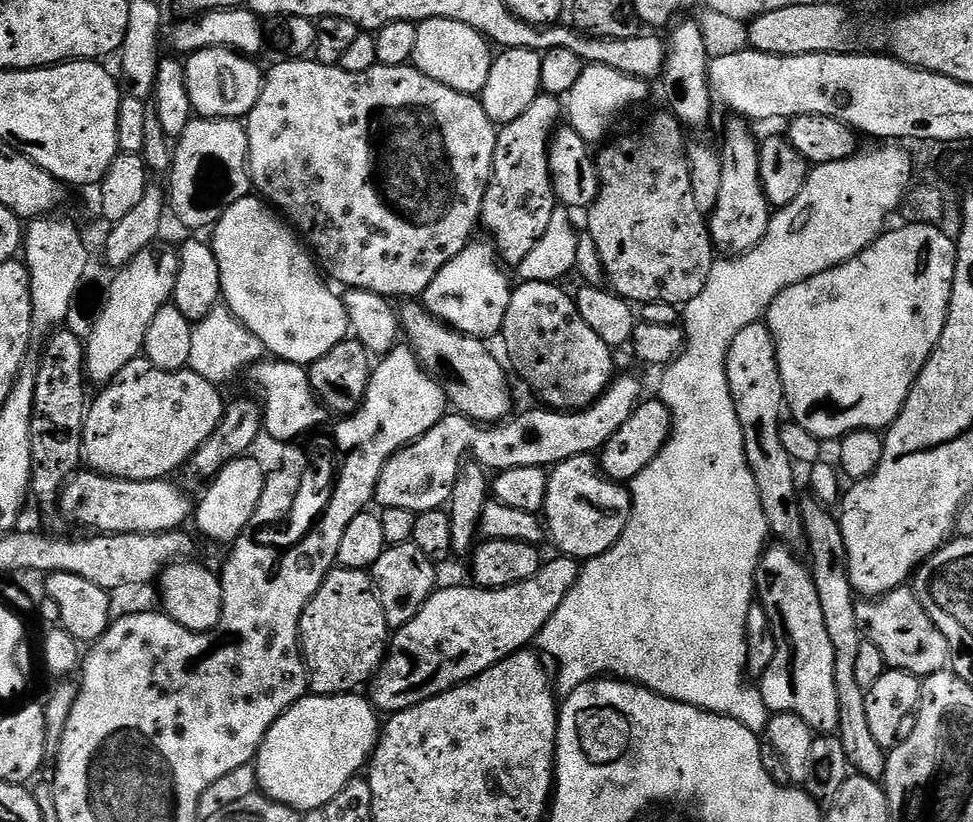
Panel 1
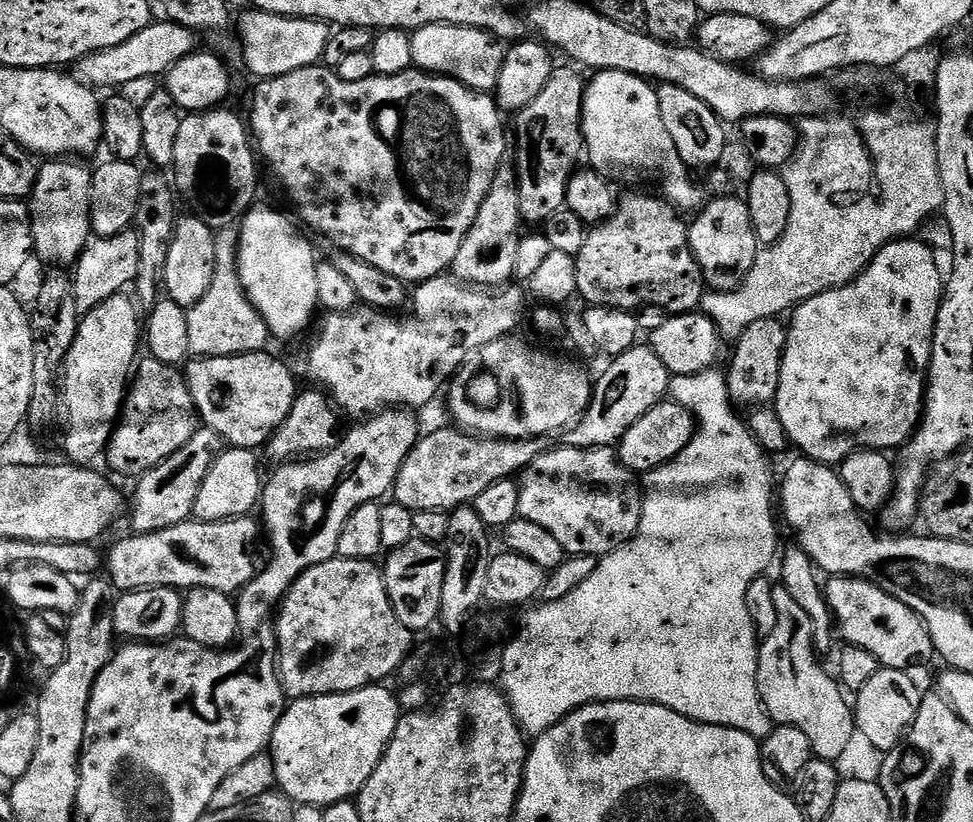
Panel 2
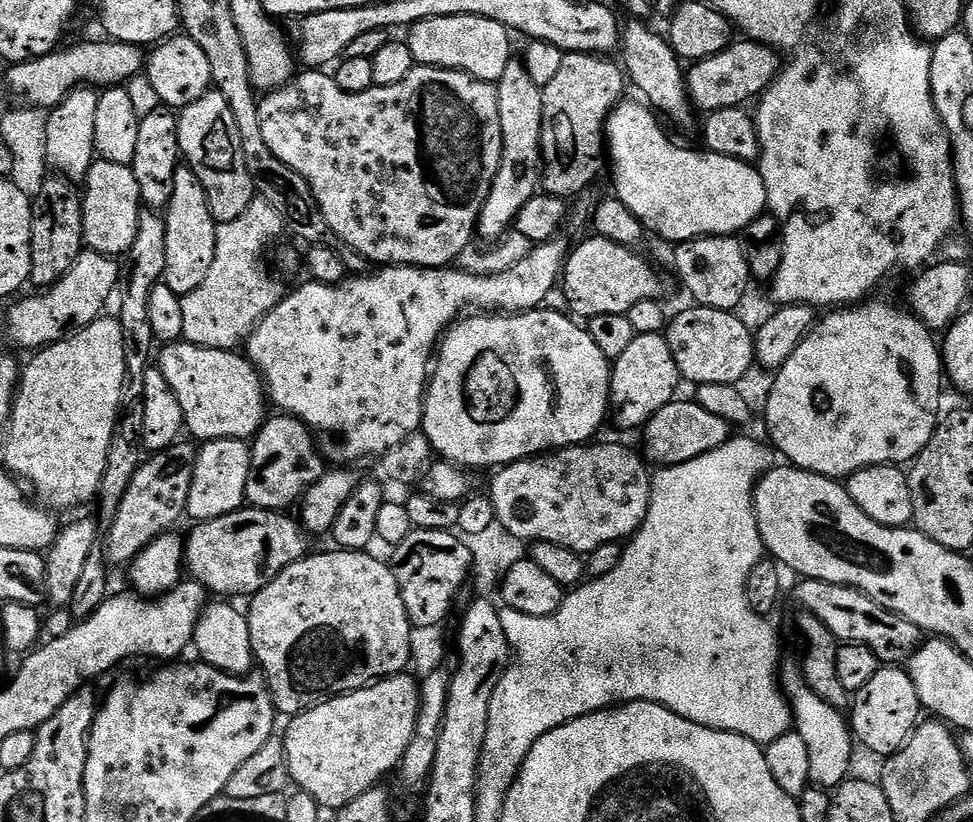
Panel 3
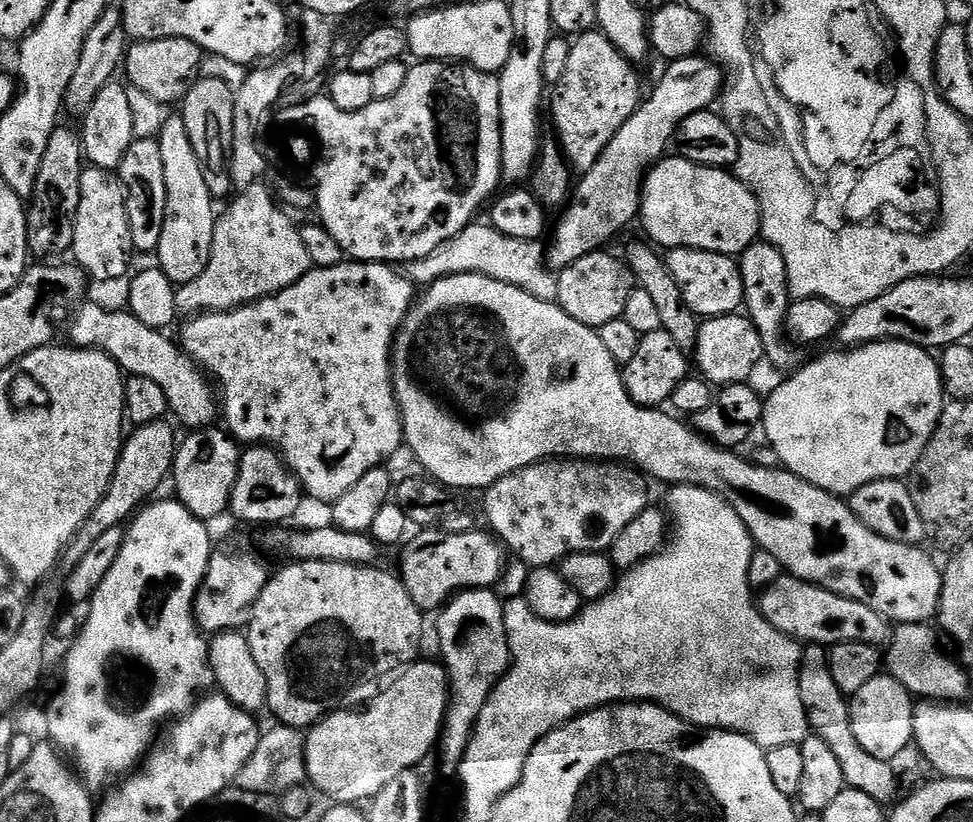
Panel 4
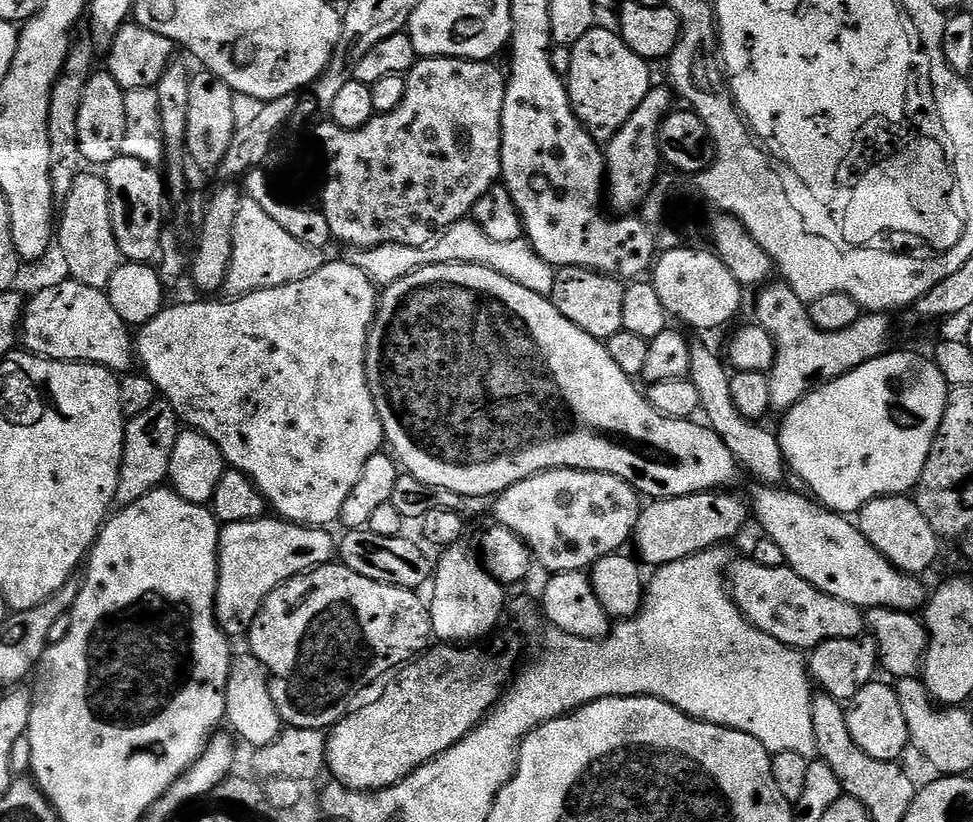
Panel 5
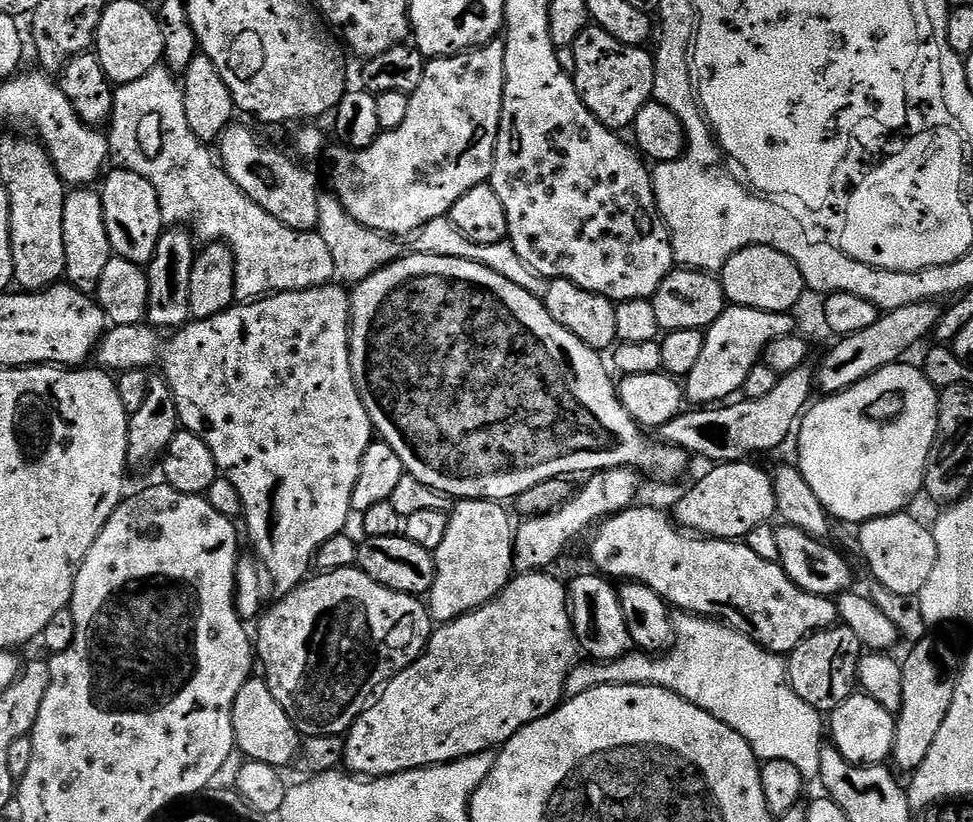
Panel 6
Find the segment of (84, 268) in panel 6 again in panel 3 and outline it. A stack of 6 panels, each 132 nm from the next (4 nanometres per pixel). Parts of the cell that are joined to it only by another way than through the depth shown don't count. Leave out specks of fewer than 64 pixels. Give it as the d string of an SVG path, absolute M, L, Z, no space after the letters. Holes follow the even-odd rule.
M97 159L90 166L88 177L82 182L84 205L84 243L102 256L123 257L138 238L138 222L142 205L138 178L134 178L127 164ZM84 188L84 190L83 190Z

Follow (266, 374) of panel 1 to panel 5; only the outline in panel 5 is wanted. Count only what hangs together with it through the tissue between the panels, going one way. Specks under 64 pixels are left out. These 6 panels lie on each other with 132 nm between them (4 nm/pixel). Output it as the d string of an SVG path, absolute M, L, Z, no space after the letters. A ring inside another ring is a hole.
M71 278L44 288L22 312L23 347L45 360L67 360L78 364L98 364L116 374L124 374L134 364L134 336L129 325L118 318L118 310L108 301L107 291L91 288Z

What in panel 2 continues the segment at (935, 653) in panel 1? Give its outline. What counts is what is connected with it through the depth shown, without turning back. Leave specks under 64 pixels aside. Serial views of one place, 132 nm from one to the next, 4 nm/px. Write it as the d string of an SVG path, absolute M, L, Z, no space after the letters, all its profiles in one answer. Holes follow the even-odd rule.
M833 576L823 589L839 635L841 632L853 648L870 650L870 654L878 658L880 667L908 670L915 660L933 655L932 639L922 618L877 584L854 576Z

